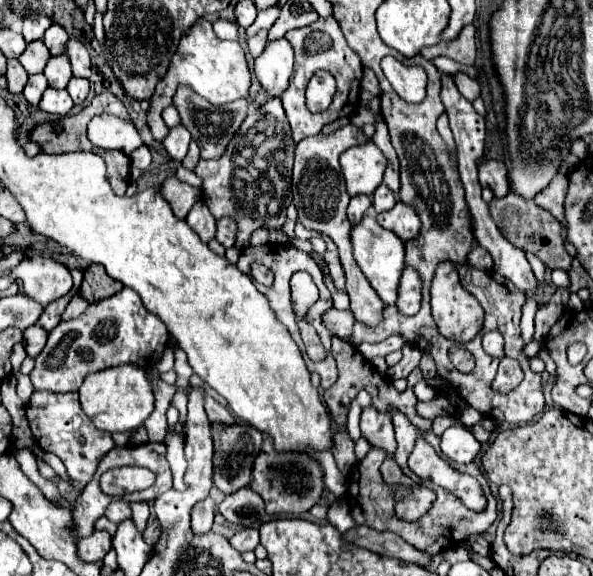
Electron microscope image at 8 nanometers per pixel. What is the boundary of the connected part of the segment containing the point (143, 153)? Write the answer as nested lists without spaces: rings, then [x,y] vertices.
[[[142,145],[140,149],[136,149],[130,157],[132,157],[132,165],[136,169],[140,169],[140,171],[144,171],[152,163],[152,153],[150,153],[150,149],[146,145]]]

